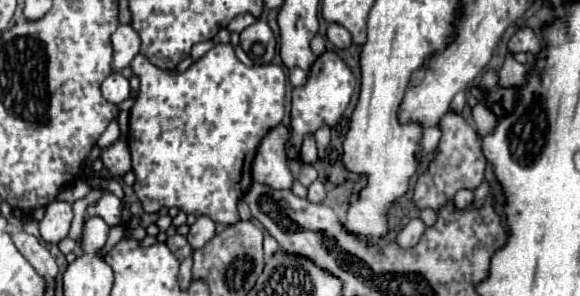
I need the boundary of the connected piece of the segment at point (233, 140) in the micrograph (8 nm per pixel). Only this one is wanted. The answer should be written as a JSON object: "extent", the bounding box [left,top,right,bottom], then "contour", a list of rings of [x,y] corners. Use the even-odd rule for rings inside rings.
{"extent":[127,44,285,224],"contour":[[[217,44],[205,56],[195,60],[185,72],[163,70],[153,66],[143,54],[131,60],[131,70],[141,82],[137,106],[129,114],[127,144],[133,158],[135,194],[139,196],[145,212],[159,212],[163,206],[177,206],[185,214],[211,216],[213,222],[233,224],[239,222],[237,202],[251,184],[251,164],[265,128],[281,124],[285,114],[285,74],[281,66],[245,66],[237,60],[231,44]]]}

